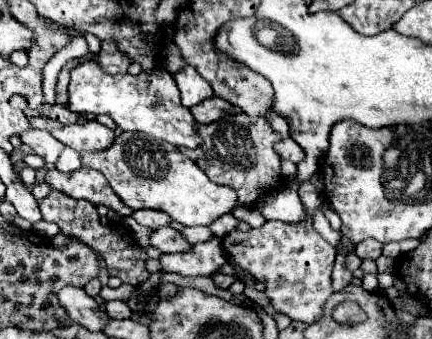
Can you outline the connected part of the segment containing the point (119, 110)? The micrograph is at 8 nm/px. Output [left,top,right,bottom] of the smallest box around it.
[69,61,201,149]

